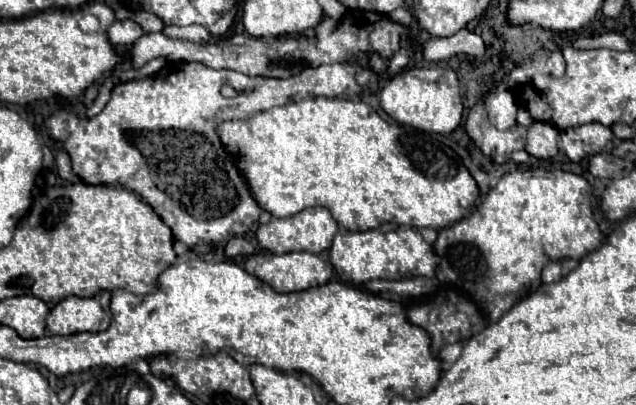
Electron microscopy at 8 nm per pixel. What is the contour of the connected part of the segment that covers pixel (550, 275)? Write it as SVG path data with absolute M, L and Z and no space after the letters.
M547 262L543 272L541 272L541 280L543 282L557 282L561 278L561 264L559 262Z

